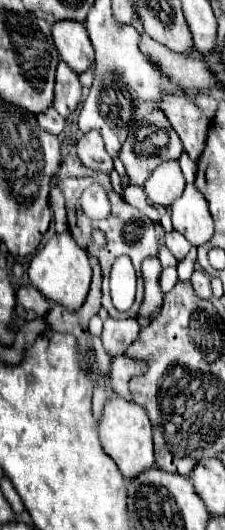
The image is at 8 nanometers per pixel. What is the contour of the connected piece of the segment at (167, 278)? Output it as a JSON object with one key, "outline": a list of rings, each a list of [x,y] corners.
{"outline":[[[164,268],[164,270],[162,270],[162,278],[160,278],[162,292],[170,292],[170,288],[174,288],[174,284],[176,284],[176,282],[178,282],[176,268]]]}

